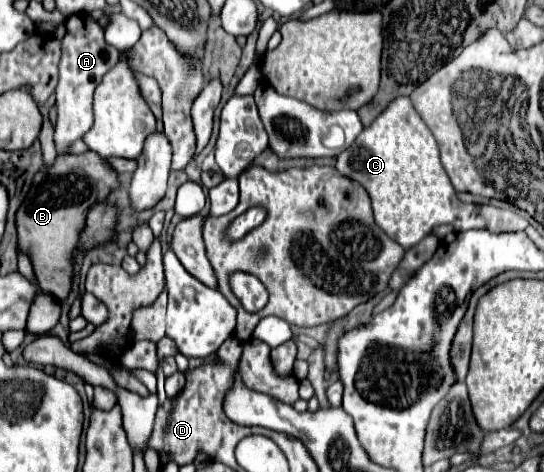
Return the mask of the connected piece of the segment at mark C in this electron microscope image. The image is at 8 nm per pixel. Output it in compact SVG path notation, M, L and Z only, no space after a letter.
M399 97L375 123L363 129L351 147L341 151L335 167L369 191L377 225L403 249L409 249L389 283L393 291L399 291L437 251L441 239L429 235L431 229L445 223L455 225L455 219L459 219L459 199L441 165L433 133L415 111L411 99Z

